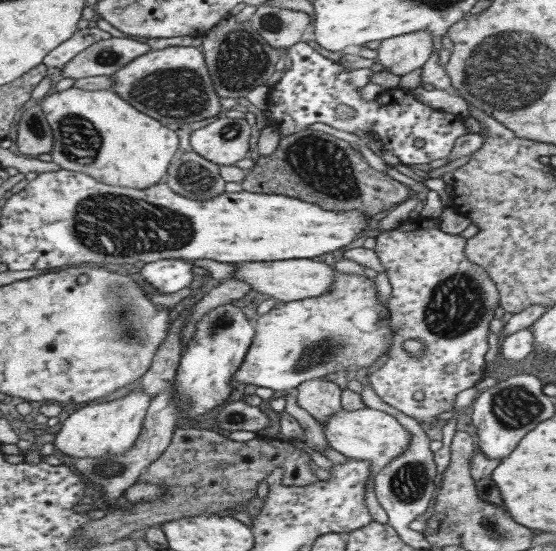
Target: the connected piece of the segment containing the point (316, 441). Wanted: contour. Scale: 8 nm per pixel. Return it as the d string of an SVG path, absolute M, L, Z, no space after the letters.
M289 389L290 393L284 396L286 398L286 407L284 412L294 417L305 431L305 442L312 450L325 454L328 451L328 441L325 437L323 426L308 414L307 410L297 405L297 390Z

